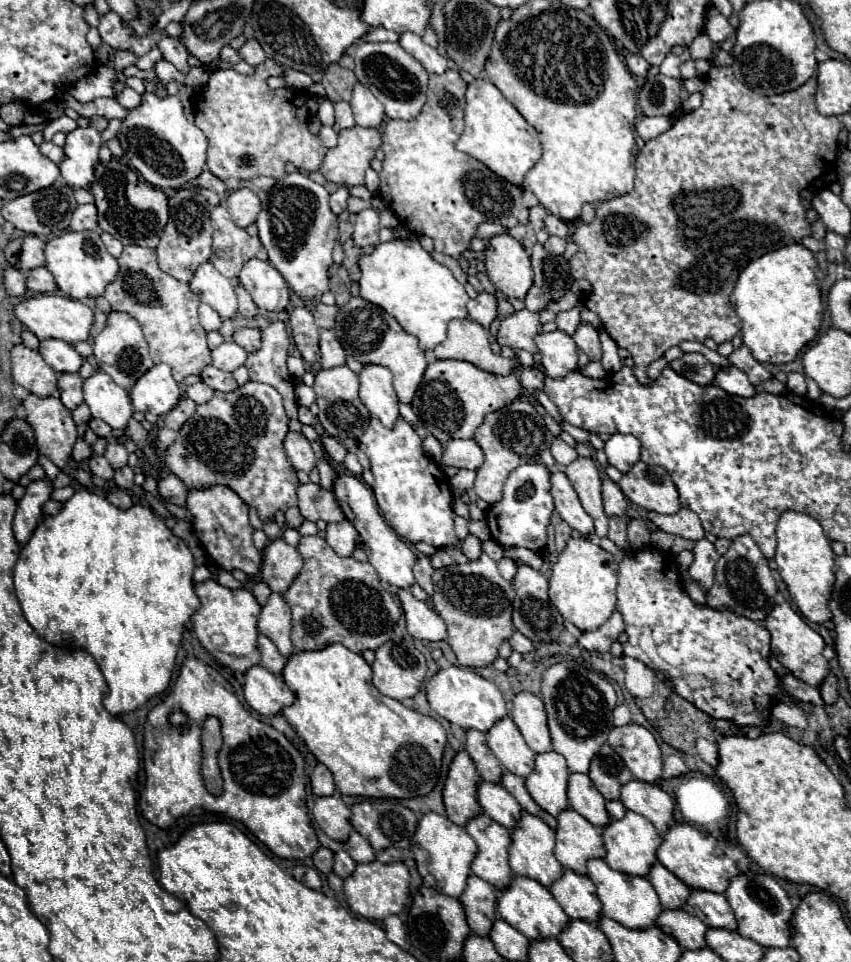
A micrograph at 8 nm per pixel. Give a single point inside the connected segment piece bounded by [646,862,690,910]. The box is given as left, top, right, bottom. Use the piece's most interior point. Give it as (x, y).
(672, 892)

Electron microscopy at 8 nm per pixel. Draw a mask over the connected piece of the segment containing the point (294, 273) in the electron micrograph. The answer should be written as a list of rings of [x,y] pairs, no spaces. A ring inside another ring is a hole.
[[[284,174],[274,182],[256,220],[258,238],[268,250],[270,264],[304,300],[318,300],[328,290],[328,268],[338,232],[338,218],[330,210],[328,198],[326,188],[312,182],[306,174]]]

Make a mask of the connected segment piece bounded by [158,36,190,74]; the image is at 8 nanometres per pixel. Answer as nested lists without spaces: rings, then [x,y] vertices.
[[[164,36],[158,42],[158,48],[162,50],[164,58],[170,60],[182,74],[188,74],[190,72],[190,66],[188,66],[188,50],[186,50],[186,46],[178,38]]]

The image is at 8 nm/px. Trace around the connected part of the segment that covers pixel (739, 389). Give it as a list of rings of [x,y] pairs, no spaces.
[[[728,366],[728,368],[720,368],[716,372],[716,378],[714,378],[714,384],[722,390],[726,390],[728,394],[736,394],[736,396],[744,396],[744,398],[750,398],[756,394],[756,388],[752,386],[752,382],[748,380],[748,376],[734,368],[734,366]]]

